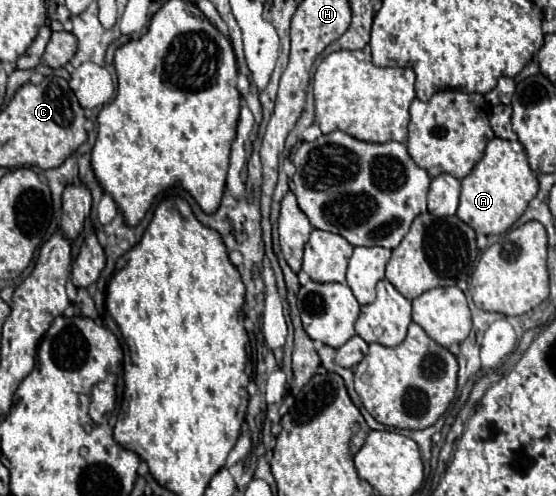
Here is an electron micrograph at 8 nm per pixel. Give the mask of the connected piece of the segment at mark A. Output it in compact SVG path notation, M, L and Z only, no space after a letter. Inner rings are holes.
M494 137L486 147L484 157L472 169L472 173L462 179L460 205L456 215L466 221L476 233L498 235L512 227L512 223L526 211L530 199L536 193L538 179L536 173L528 167L524 147L520 143Z

